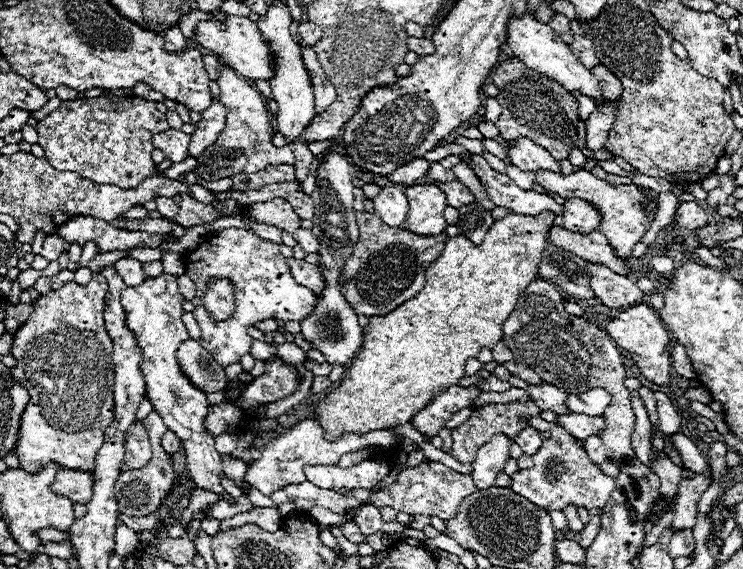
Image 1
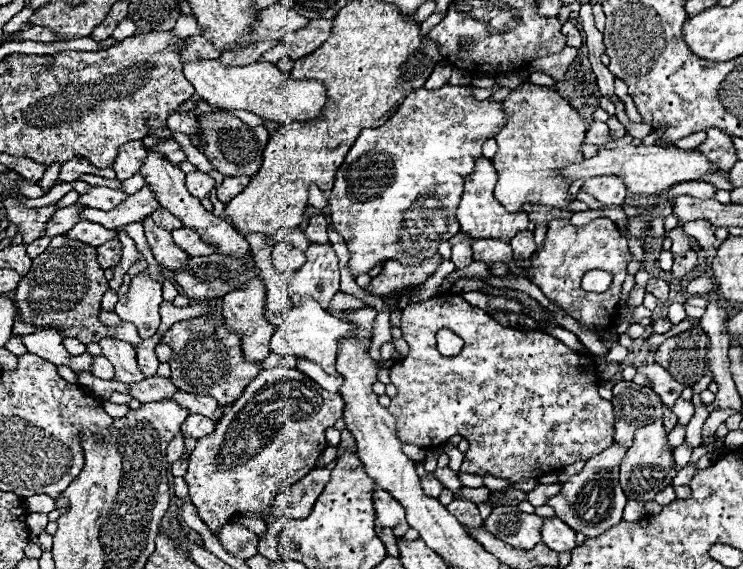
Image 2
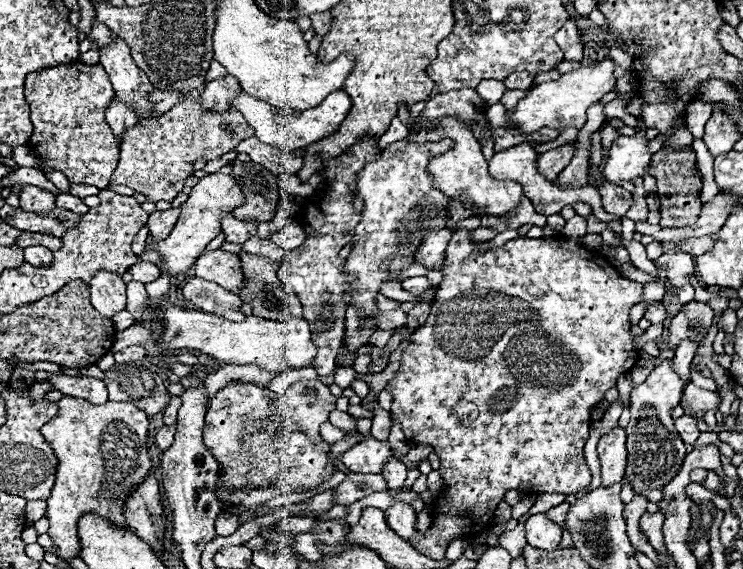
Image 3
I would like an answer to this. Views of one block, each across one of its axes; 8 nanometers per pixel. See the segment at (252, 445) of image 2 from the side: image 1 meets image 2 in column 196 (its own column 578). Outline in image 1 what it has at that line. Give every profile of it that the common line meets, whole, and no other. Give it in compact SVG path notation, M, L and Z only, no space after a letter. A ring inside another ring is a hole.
M528 418L528 424L536 430L548 430L550 438L542 444L540 452L532 456L534 466L528 470L518 470L512 474L512 490L542 510L564 510L568 504L576 508L604 508L612 496L614 480L606 476L586 454L586 450L578 444L578 440L568 434L562 426L546 422L542 418Z

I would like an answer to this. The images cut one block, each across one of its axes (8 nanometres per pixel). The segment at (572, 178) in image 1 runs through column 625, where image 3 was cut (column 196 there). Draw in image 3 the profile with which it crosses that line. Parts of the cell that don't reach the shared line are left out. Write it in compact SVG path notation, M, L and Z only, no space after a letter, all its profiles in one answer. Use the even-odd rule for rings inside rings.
M208 174L204 176L190 192L188 200L182 202L180 208L180 216L178 222L174 224L172 232L168 234L168 238L164 240L152 240L146 248L148 250L158 250L160 254L160 272L168 272L168 276L180 276L186 274L194 262L196 256L200 256L200 252L204 252L204 248L210 244L210 240L216 238L216 234L220 232L220 218L224 212L232 212L232 208L236 208L240 202L244 200L238 184L234 182L232 176L228 174Z

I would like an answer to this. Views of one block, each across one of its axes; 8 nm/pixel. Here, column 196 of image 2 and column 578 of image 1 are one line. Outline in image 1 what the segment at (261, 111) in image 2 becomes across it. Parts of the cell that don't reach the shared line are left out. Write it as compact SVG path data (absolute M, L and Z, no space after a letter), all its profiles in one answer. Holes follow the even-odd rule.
M528 12L522 18L512 18L508 22L508 40L506 40L506 44L512 48L514 56L520 58L528 68L548 76L554 82L558 82L570 94L582 94L582 96L588 96L592 100L602 98L602 88L600 88L598 80L594 78L594 74L584 64L578 62L578 58L572 54L568 44L548 24L542 24L542 22L534 20Z

